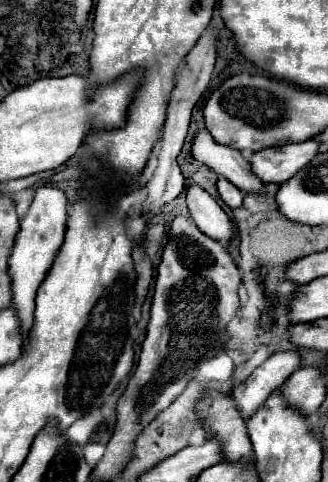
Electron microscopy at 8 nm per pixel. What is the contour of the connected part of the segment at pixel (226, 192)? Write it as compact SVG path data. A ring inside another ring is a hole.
M224 177L218 179L218 193L220 193L222 201L224 201L228 207L232 207L232 209L236 209L236 207L242 205L244 193L242 193L238 187L234 187L234 185L232 185L228 179L224 179Z

